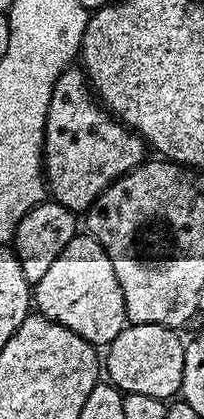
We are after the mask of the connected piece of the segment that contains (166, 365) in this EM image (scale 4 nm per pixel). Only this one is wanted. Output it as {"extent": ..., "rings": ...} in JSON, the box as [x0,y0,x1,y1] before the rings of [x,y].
{"extent":[106,323,186,401],"rings":[[[128,323],[106,348],[106,375],[112,386],[122,393],[150,393],[165,401],[179,396],[184,386],[186,343],[176,335],[171,327]]]}

